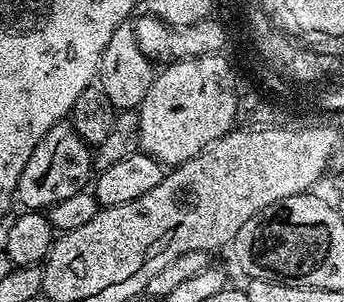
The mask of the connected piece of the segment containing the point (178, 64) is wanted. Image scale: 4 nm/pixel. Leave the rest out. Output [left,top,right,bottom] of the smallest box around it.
[139,54,239,166]

